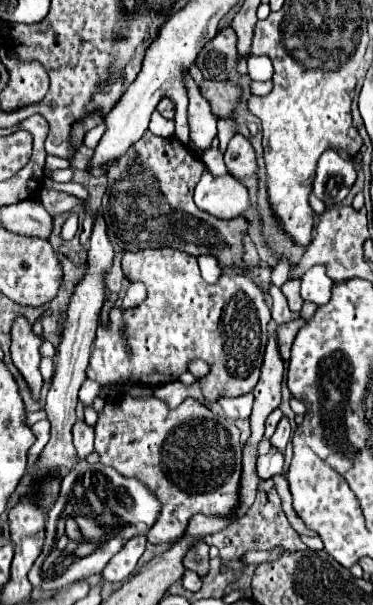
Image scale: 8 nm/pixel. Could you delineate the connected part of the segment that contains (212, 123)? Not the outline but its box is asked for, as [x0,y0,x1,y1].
[184,72,216,150]

